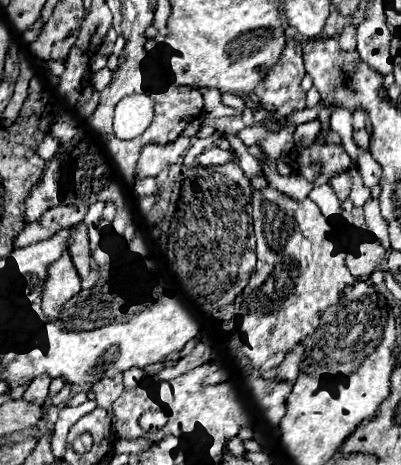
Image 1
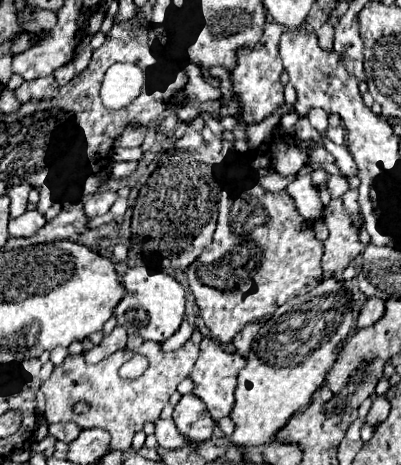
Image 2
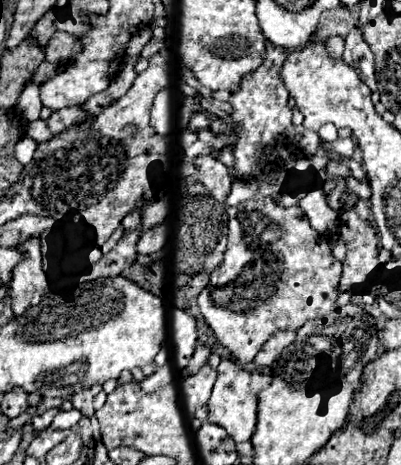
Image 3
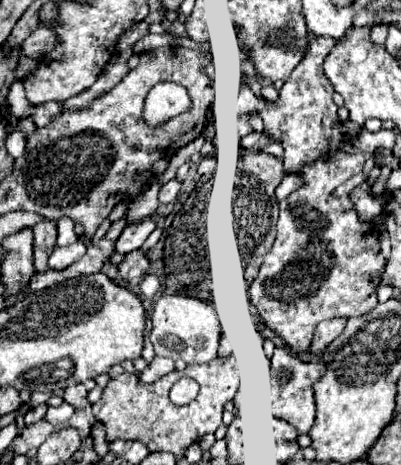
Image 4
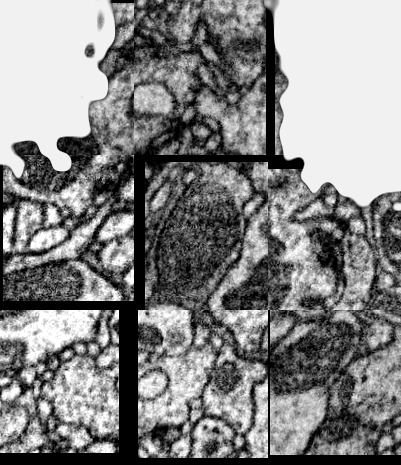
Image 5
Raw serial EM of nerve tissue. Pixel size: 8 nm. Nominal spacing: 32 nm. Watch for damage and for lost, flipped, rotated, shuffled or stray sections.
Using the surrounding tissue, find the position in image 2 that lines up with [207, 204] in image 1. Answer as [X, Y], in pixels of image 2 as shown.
[181, 183]

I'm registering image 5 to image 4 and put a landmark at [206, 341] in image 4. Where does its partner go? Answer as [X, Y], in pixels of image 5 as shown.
[182, 336]

